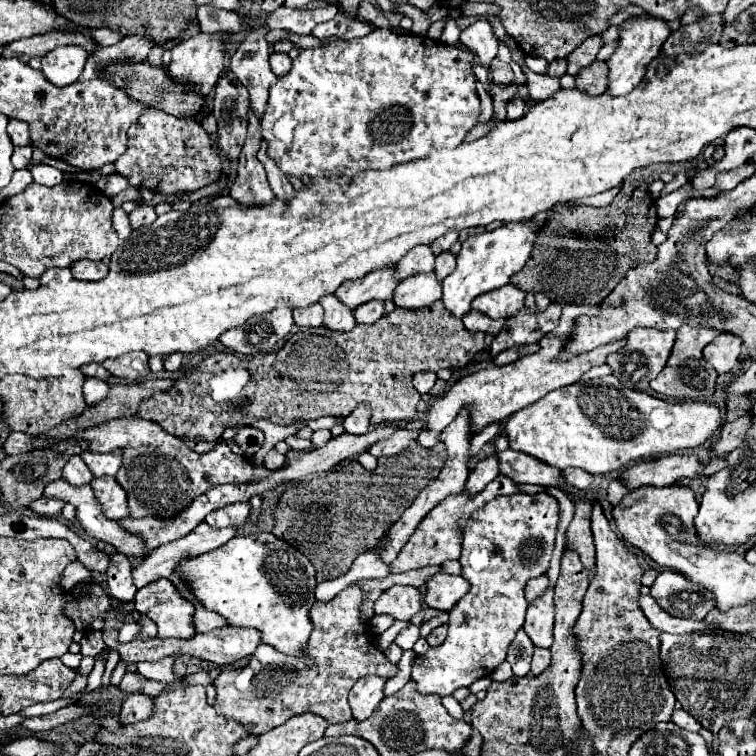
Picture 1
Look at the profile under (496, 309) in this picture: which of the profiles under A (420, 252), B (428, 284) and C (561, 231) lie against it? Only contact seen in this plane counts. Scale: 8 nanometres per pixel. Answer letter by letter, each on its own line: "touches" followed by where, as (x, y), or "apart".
A: apart
B: apart
C: touches (517, 287)

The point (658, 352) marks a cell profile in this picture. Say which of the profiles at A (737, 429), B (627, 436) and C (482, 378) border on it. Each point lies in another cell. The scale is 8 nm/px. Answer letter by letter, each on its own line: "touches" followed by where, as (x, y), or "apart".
A: apart
B: touches (627, 386)
C: touches (615, 351)

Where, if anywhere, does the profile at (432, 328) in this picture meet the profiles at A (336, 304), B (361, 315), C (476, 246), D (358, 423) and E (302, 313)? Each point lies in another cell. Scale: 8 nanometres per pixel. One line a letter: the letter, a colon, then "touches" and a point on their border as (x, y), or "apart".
A: touches (339, 330)
B: touches (371, 322)
C: touches (449, 310)
D: touches (356, 406)
E: touches (309, 327)

